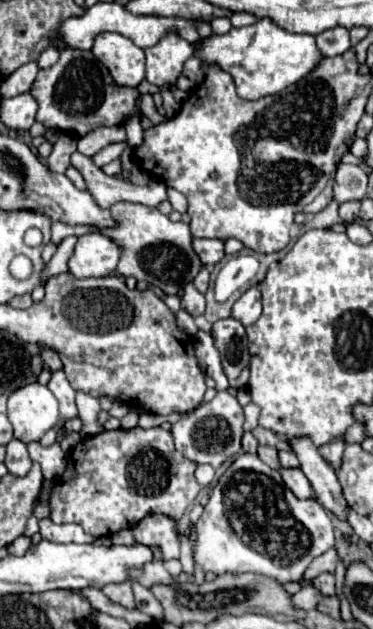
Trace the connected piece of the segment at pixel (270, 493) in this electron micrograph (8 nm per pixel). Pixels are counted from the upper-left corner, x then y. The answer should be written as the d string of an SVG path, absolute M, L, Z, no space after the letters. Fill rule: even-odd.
M242 454L238 456L232 466L222 474L218 484L212 488L210 500L204 506L204 512L200 520L196 522L198 530L198 544L194 550L194 560L206 570L214 574L244 574L244 572L254 572L254 574L264 574L270 578L284 582L300 582L308 564L312 564L314 558L324 554L328 548L334 546L334 530L328 514L324 508L314 500L300 500L296 498L280 478L278 470L272 470L266 466L258 454ZM230 512L238 514L240 520L240 530L234 530L230 526Z

